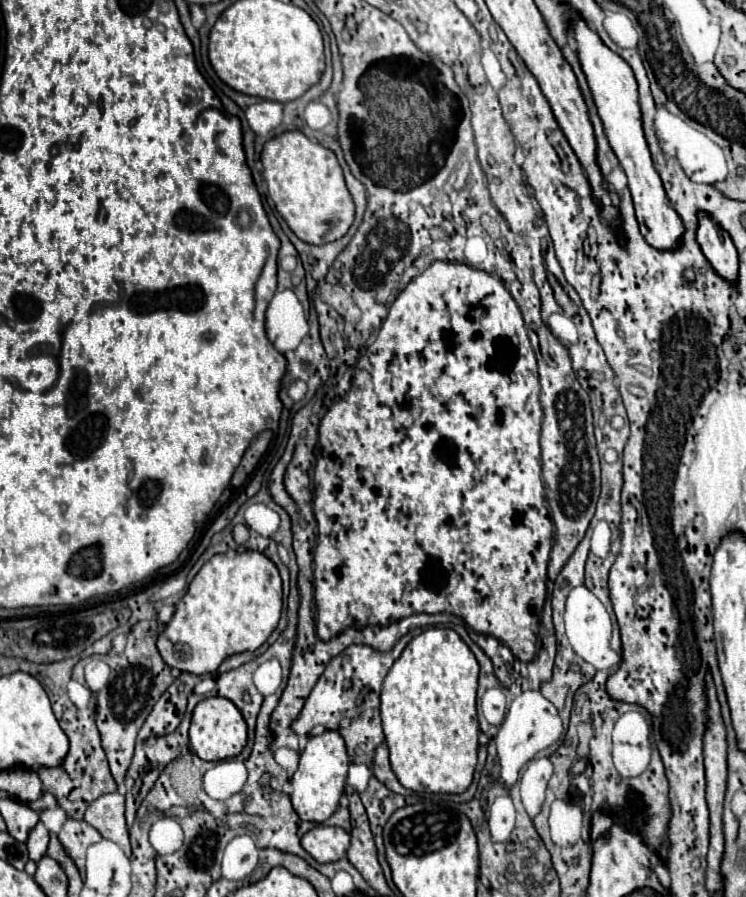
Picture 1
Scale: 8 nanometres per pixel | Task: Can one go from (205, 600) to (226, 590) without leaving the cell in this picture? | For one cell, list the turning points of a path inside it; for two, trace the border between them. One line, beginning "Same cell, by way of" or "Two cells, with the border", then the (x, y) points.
Same cell, by way of (212, 606)

